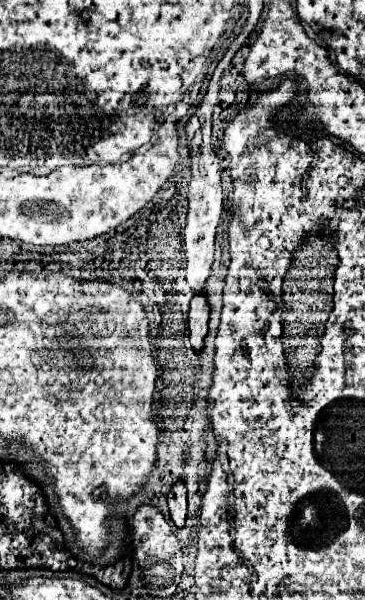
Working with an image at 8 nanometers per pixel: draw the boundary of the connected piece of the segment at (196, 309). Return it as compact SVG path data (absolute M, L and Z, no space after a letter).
M195 295L191 299L189 309L189 337L191 347L199 353L203 349L203 339L207 335L207 321L209 321L209 305L205 295Z

